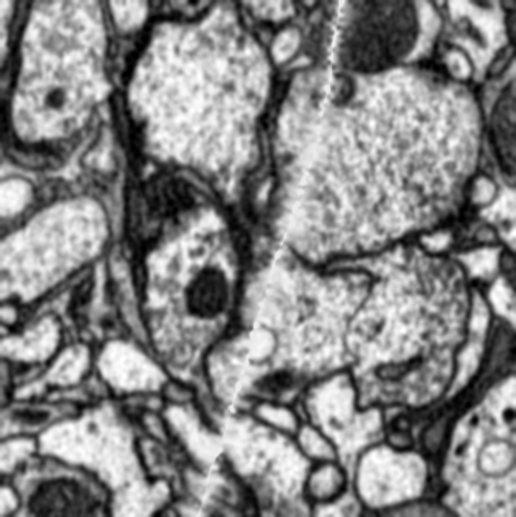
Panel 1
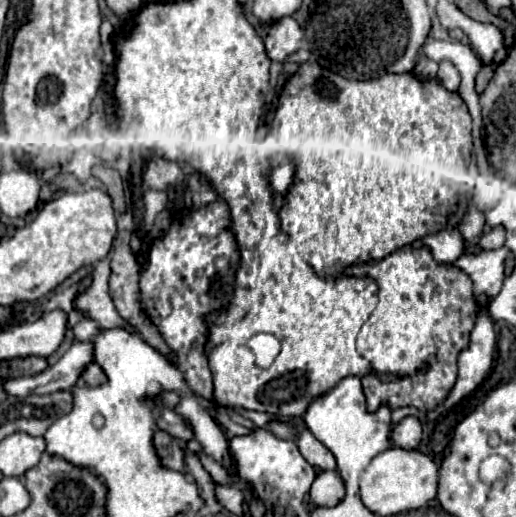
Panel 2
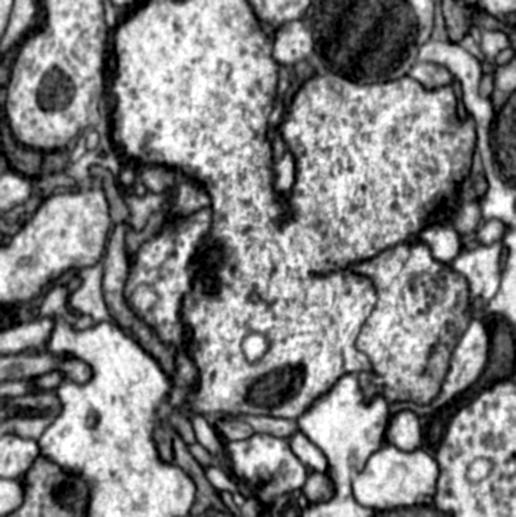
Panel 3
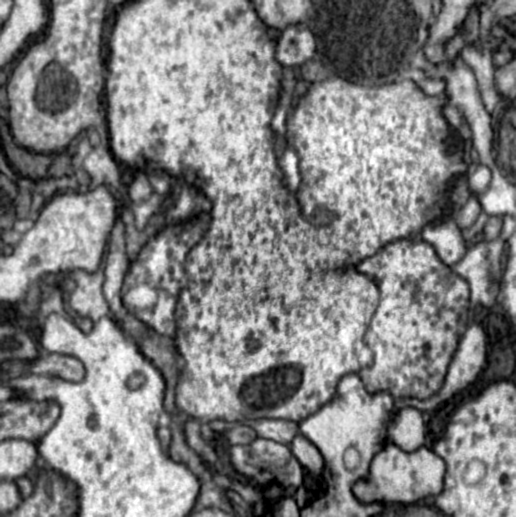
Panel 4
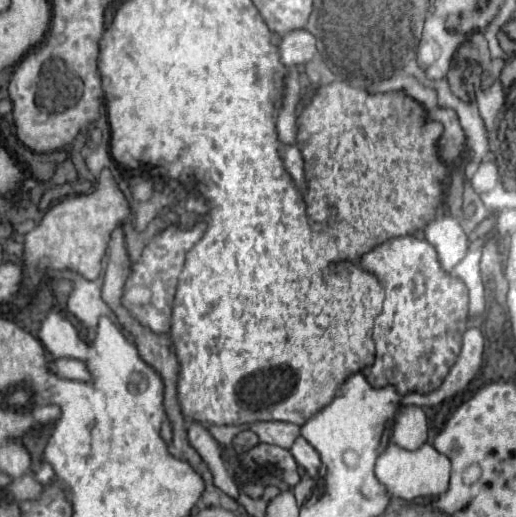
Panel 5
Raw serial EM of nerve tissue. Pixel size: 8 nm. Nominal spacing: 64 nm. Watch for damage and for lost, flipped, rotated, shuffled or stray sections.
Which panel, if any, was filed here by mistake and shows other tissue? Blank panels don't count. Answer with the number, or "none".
none

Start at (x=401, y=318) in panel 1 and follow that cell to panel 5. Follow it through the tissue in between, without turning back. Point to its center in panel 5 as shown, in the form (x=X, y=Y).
(x=417, y=339)

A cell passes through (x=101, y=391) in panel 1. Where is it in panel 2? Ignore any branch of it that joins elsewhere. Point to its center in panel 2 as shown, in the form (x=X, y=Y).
(x=93, y=376)

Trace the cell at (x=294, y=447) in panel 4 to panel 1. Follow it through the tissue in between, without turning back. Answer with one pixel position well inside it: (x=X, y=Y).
(x=313, y=444)

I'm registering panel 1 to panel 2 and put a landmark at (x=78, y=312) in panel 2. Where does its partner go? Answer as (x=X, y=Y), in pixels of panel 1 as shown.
(x=70, y=318)

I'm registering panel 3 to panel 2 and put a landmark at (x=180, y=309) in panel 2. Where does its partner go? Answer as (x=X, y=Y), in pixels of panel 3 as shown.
(x=174, y=308)

